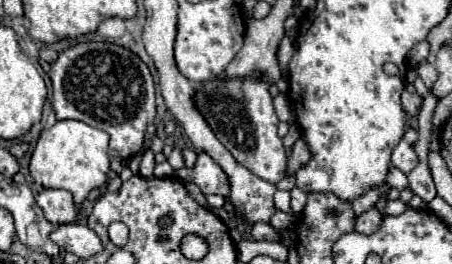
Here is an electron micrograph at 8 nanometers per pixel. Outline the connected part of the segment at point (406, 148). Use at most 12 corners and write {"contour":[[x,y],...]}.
{"contour":[[407,128],[393,150],[391,164],[409,172],[419,164],[417,130]]}

